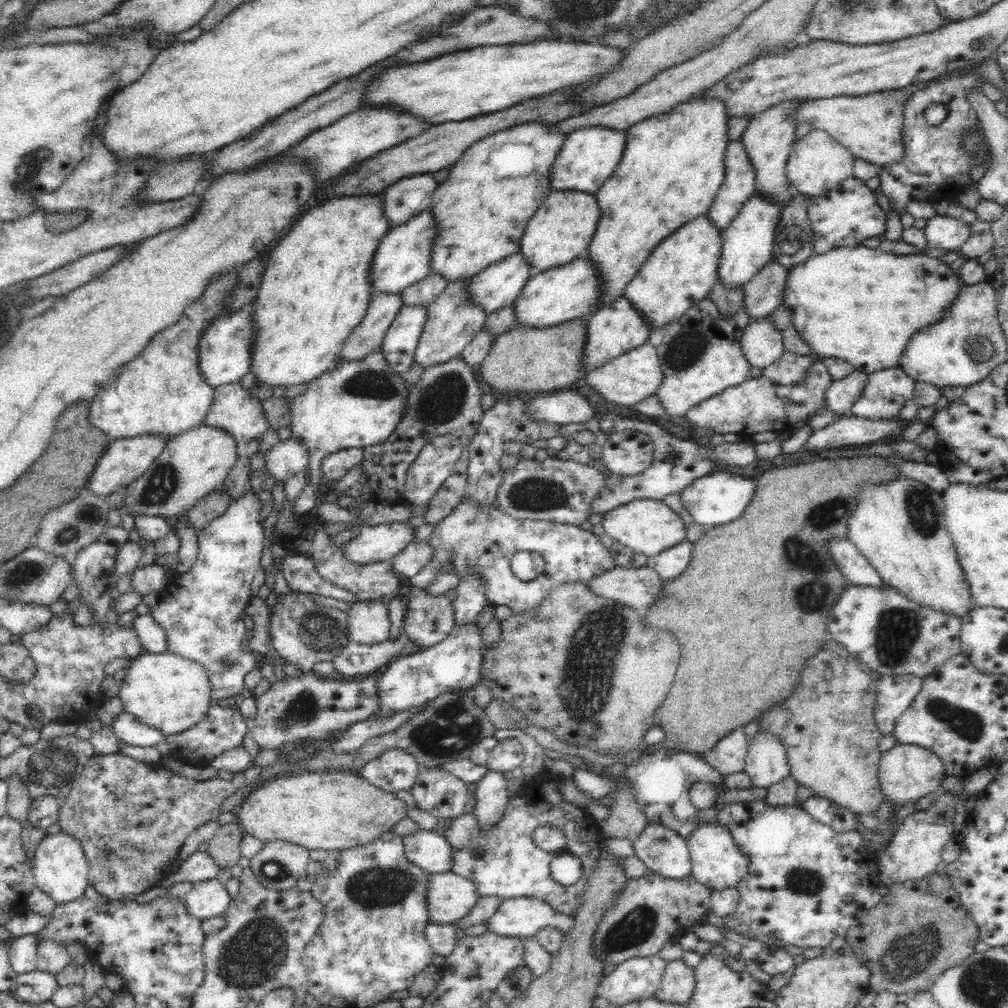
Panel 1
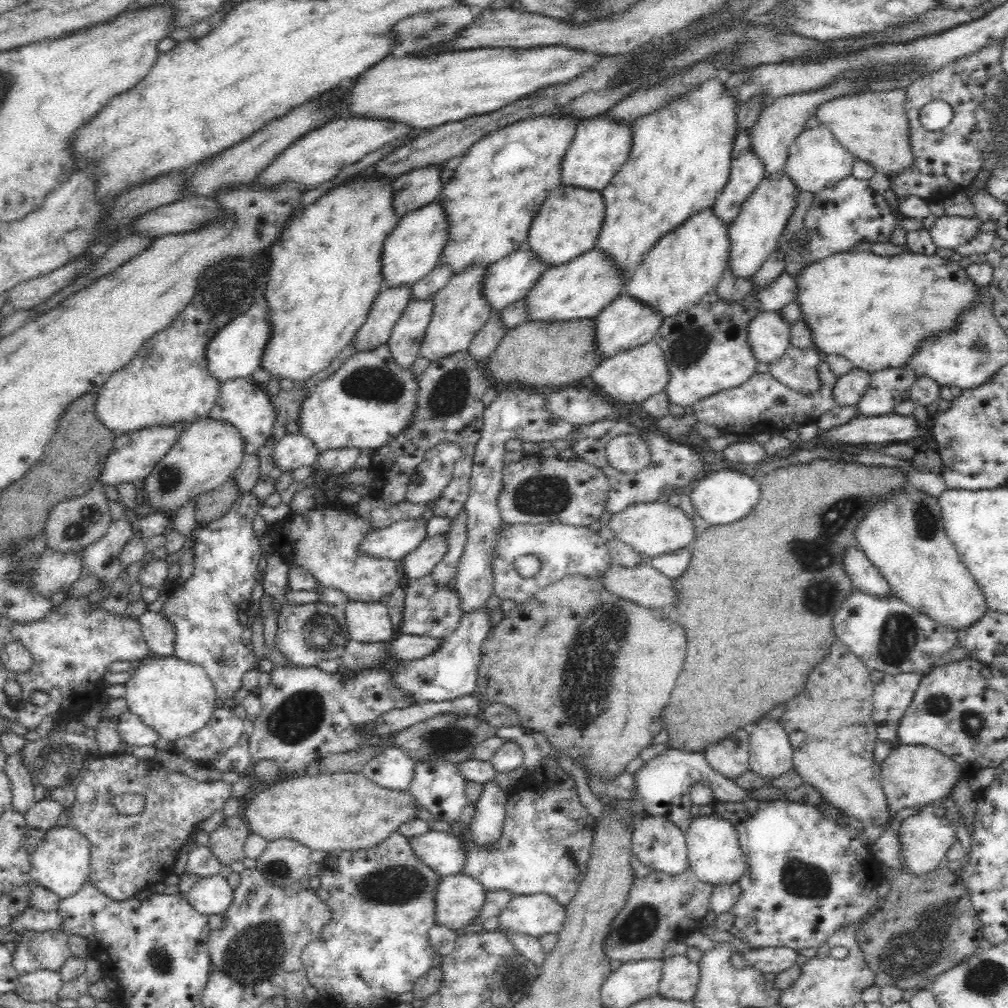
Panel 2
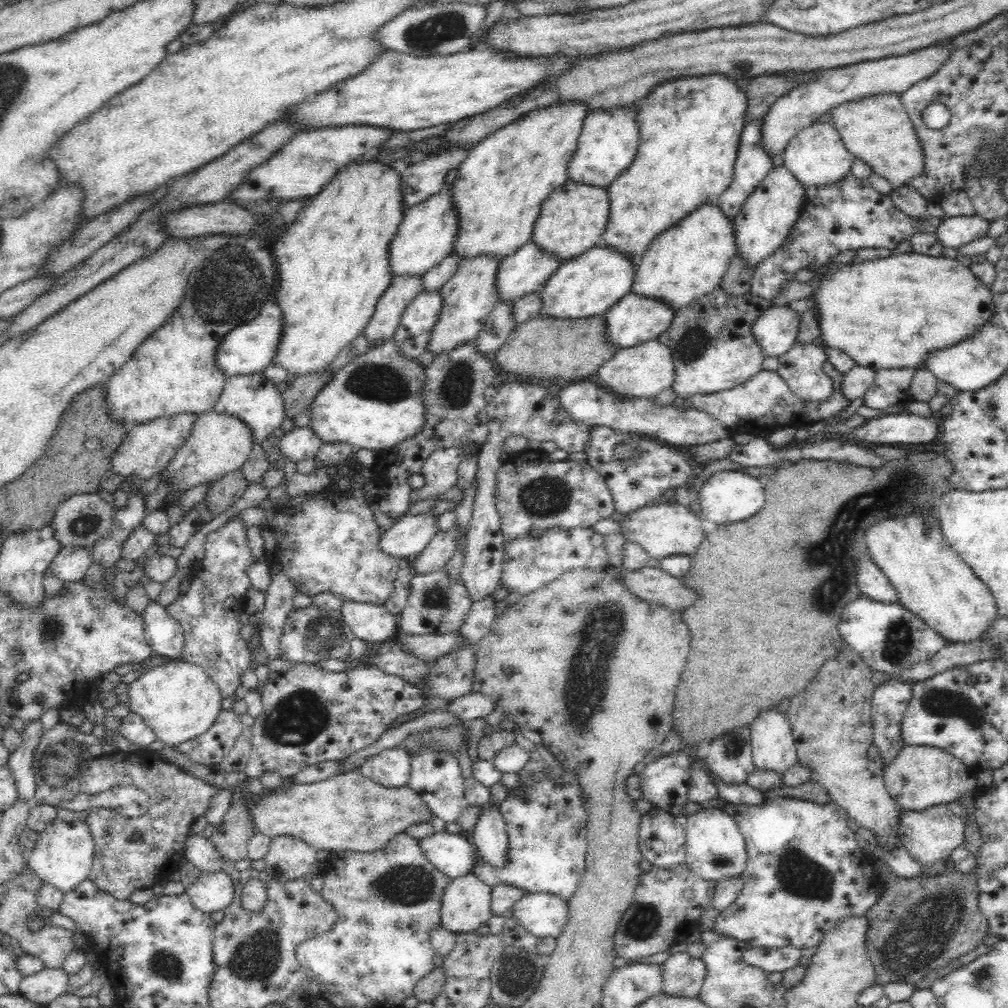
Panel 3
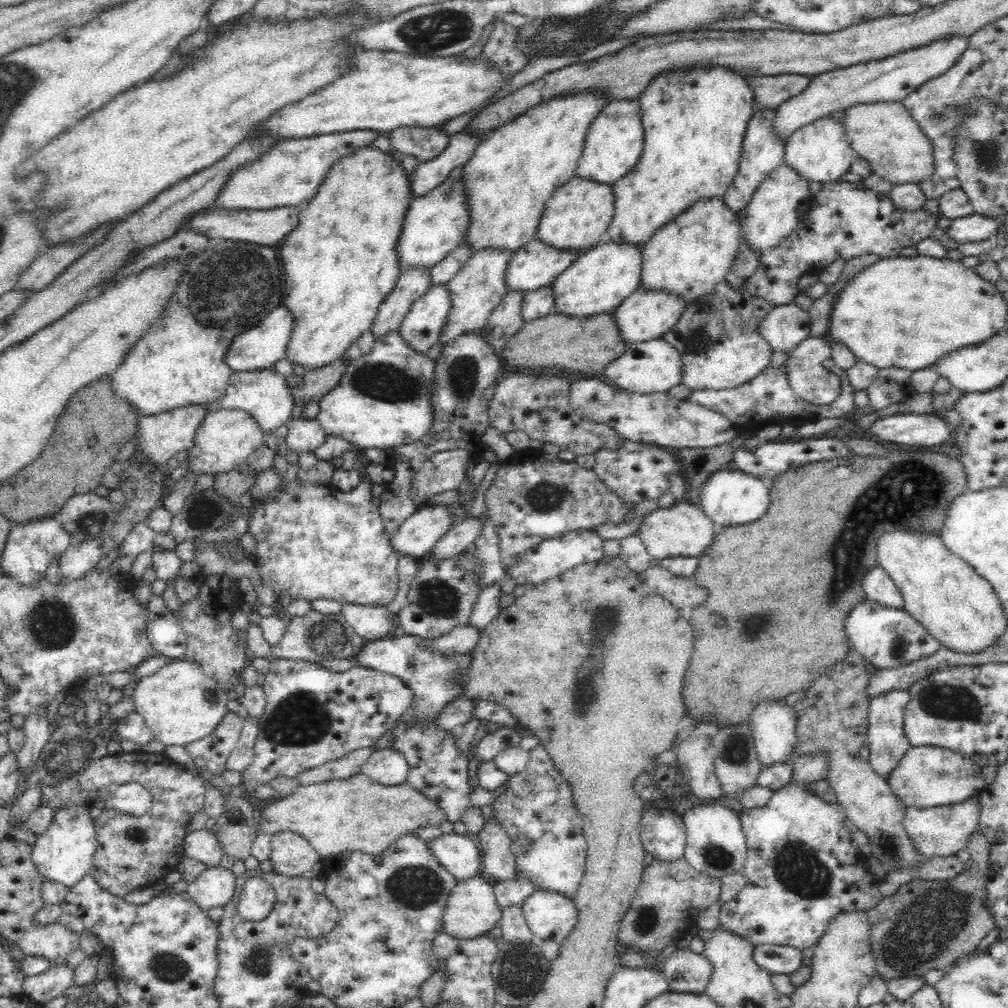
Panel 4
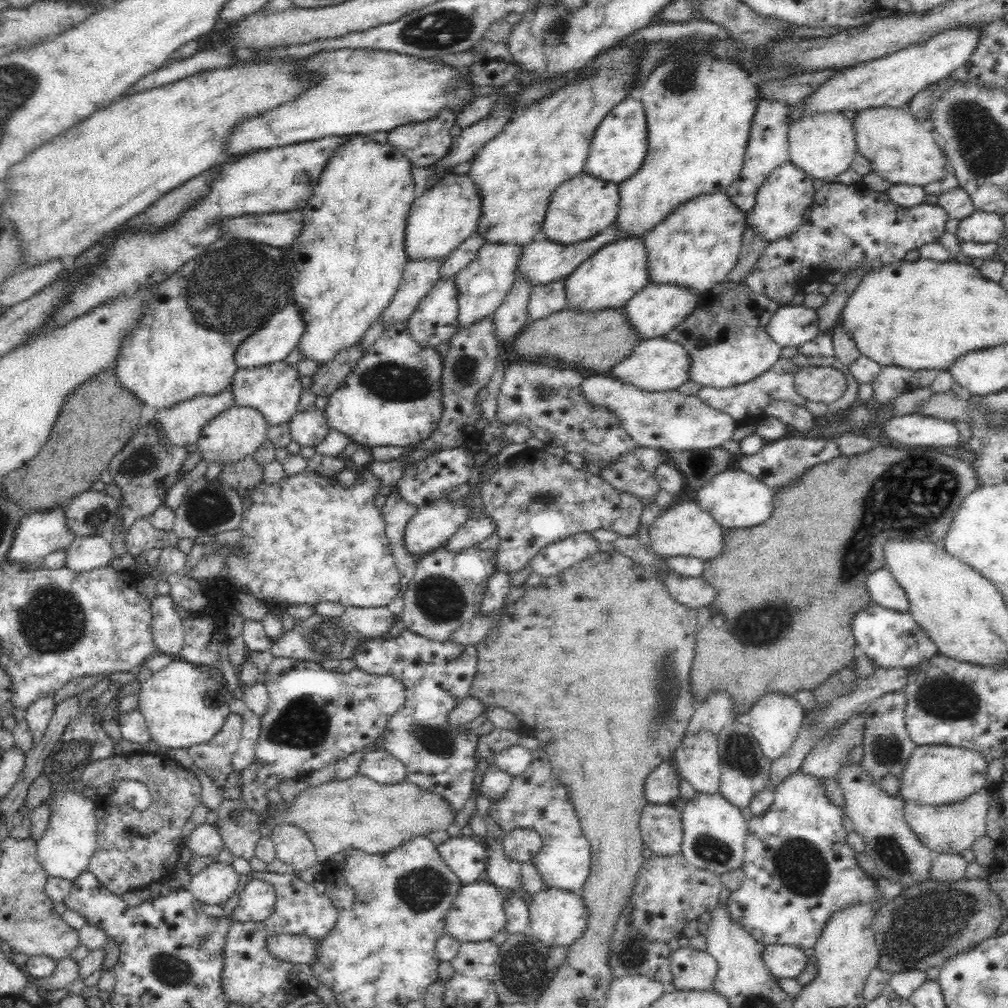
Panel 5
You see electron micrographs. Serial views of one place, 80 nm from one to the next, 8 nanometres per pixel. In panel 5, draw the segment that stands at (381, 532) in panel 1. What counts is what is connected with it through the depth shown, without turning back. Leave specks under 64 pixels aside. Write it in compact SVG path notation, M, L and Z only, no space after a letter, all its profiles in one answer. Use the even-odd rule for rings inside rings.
M438 499L431 501L428 505L417 510L417 514L408 522L404 530L404 547L413 555L421 556L424 553L430 553L440 549L456 532L462 524L469 520L469 508L466 508L461 499L457 502L450 502L447 499Z

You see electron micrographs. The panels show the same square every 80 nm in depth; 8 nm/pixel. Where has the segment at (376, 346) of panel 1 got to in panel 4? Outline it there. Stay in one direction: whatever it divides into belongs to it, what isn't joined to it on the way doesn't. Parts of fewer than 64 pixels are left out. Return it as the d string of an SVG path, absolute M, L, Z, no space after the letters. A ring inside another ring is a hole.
M408 267L401 270L392 292L388 292L382 300L369 328L374 338L379 339L389 332L398 331L412 302L430 287L430 267Z

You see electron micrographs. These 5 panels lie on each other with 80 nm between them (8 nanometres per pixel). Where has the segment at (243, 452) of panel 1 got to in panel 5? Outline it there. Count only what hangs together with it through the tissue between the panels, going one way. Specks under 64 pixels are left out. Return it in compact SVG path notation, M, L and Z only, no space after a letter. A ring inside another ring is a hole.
M284 361L256 368L238 368L228 386L232 391L232 406L256 409L266 419L266 423L270 427L275 427L280 423L288 423L297 413L296 407L300 392L302 392L298 376L296 366L290 367Z

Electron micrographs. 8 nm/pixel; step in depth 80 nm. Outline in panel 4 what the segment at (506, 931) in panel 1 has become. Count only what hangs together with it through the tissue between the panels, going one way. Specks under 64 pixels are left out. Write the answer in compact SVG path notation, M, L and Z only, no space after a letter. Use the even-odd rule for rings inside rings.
M536 889L520 907L536 940L550 939L560 945L577 924L578 911L572 898L558 892Z

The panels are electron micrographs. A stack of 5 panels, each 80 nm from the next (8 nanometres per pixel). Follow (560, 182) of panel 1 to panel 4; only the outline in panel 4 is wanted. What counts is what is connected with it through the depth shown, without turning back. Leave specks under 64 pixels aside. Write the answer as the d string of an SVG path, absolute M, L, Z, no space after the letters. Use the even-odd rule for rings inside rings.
M618 100L600 110L596 118L590 122L582 154L576 162L574 176L596 181L600 184L614 184L616 180L626 176L636 162L640 160L644 144L644 129L640 119L640 106L638 100Z

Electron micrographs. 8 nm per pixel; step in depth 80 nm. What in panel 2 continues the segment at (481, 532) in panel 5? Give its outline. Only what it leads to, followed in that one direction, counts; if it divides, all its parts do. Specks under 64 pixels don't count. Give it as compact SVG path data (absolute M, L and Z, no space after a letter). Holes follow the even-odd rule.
M444 535L426 537L418 544L418 547L408 552L398 562L400 572L406 576L406 580L420 579L430 575L432 568L442 560L446 552L446 544L447 540Z

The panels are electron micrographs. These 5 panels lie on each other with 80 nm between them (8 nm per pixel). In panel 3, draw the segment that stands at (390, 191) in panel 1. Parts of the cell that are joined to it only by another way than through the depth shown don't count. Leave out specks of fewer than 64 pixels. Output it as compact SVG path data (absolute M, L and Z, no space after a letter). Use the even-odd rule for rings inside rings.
M450 147L437 155L422 158L412 162L408 166L400 167L400 195L402 195L402 207L404 210L414 207L415 204L423 203L427 198L440 192L445 187L444 176L449 170L457 168L468 154L469 147Z

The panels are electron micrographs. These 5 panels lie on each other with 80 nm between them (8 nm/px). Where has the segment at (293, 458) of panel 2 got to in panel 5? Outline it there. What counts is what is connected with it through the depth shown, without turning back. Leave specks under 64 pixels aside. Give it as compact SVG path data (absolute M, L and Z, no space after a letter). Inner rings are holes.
M314 408L296 413L288 423L291 440L301 448L315 448L329 431L324 413Z

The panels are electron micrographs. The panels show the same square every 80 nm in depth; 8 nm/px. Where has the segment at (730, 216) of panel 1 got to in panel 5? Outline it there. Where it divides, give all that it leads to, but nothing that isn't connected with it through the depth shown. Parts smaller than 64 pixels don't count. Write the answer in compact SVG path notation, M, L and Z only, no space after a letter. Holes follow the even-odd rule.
M759 100L757 103L756 113L752 119L752 126L746 142L744 152L744 162L740 174L736 180L725 191L730 199L730 203L740 210L752 210L756 202L756 193L764 179L781 164L788 162L788 123L789 109L788 104L773 102L772 100Z

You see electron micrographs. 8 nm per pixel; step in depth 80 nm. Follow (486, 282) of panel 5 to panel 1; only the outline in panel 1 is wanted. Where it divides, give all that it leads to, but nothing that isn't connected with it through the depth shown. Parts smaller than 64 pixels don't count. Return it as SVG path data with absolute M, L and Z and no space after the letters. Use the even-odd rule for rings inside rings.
M468 279L450 281L446 288L426 307L426 320L414 350L412 365L418 363L420 367L428 368L435 364L442 364L458 357L470 344L475 334L478 334L486 320L487 312L468 299L464 291L464 284Z

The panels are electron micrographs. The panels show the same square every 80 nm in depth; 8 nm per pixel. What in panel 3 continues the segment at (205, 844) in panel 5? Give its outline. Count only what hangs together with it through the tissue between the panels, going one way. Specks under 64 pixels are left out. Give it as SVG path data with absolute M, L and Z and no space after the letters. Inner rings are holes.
M201 834L188 835L185 842L185 859L201 873L220 871L224 858L216 851L214 843Z

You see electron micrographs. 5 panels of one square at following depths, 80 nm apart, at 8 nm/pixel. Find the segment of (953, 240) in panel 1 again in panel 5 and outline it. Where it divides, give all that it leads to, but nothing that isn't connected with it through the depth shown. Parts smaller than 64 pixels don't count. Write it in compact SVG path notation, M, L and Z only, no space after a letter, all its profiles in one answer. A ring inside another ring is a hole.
M974 211L959 220L955 236L960 242L988 243L1005 237L1002 215Z

